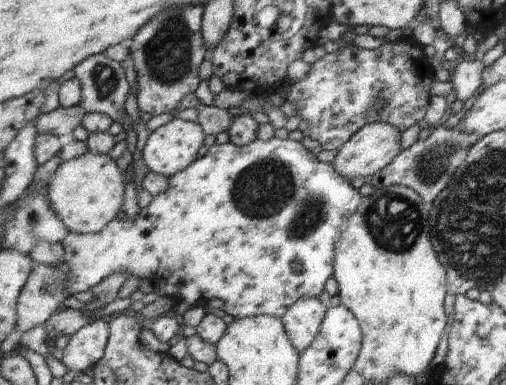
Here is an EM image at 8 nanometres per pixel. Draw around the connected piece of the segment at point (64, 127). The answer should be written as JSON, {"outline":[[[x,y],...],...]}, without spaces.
{"outline":[[[57,107],[54,111],[43,113],[34,121],[38,128],[39,135],[71,134],[79,124],[82,125],[82,118],[77,116],[74,107]]]}

